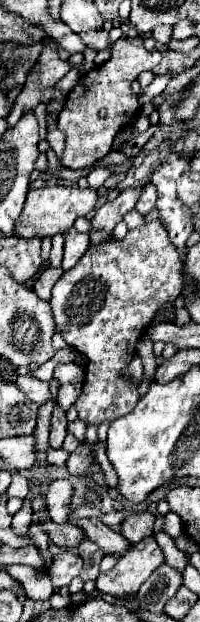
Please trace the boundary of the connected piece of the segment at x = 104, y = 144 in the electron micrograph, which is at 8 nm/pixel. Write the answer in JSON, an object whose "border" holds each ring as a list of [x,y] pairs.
{"border":[[[122,37],[112,45],[112,57],[104,65],[98,65],[80,77],[78,85],[68,93],[66,105],[58,115],[58,129],[66,135],[64,155],[60,157],[64,167],[84,169],[108,155],[116,133],[122,131],[132,121],[132,115],[136,115],[140,109],[136,95],[130,91],[130,83],[142,71],[154,69],[160,59],[160,51],[146,51],[140,37]]]}

